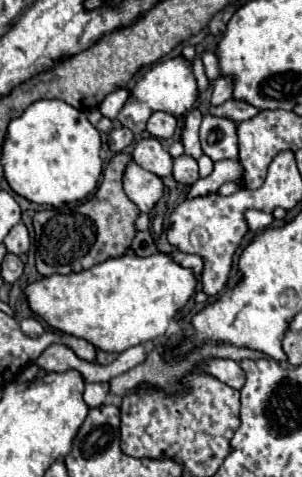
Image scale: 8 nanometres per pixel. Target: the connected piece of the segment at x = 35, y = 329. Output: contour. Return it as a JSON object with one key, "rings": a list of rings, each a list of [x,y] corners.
{"rings":[[[29,317],[29,319],[21,321],[21,331],[29,337],[39,337],[39,335],[43,335],[43,325],[35,317]]]}

